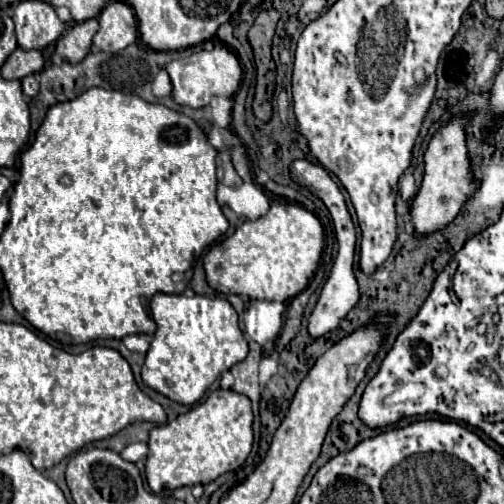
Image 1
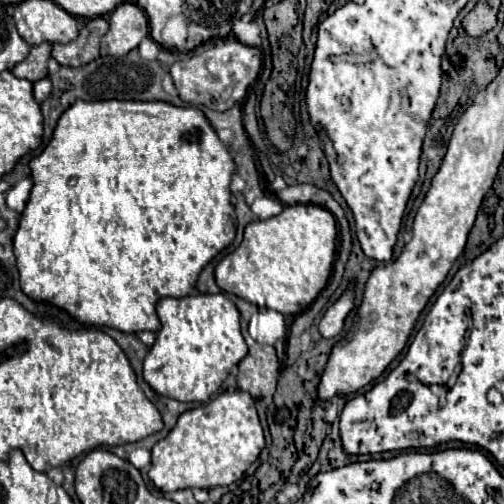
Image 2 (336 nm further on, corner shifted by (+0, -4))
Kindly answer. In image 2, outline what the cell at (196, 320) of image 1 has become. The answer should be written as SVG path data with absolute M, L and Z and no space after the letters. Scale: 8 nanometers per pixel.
M223 294L161 298L157 302L161 330L143 362L145 382L159 394L179 402L205 402L227 378L229 370L247 354L241 336L239 310Z

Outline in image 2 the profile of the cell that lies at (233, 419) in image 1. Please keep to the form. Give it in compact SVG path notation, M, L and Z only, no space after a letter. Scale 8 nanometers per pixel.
M241 390L223 392L207 404L183 412L169 436L153 446L149 480L161 492L229 486L247 472L263 448L265 436L253 398Z

